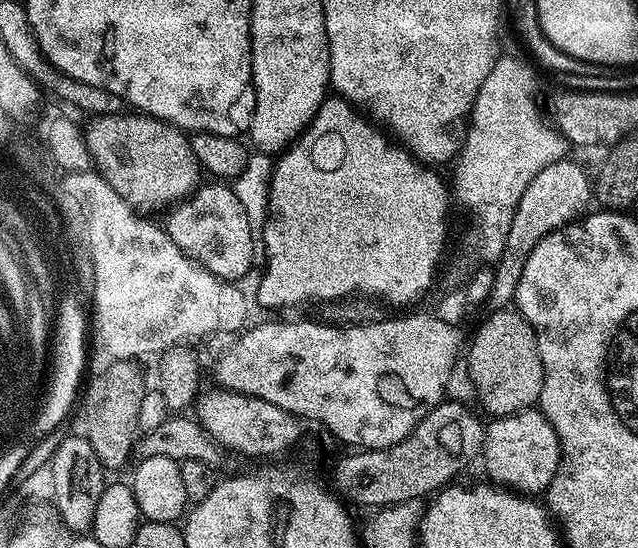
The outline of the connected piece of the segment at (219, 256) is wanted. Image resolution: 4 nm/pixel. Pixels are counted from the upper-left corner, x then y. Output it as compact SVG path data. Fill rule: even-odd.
M216 184L220 186L201 185L192 191L191 195L183 200L175 203L167 211L168 222L166 221L166 229L170 240L174 240L174 244L178 244L178 248L183 250L188 257L200 263L201 266L207 268L211 274L219 278L227 278L229 280L244 280L248 274L248 269L252 266L252 261L258 258L258 242L254 237L254 231L247 220L246 211L242 208L242 204L238 202L238 197L232 191L231 185Z

